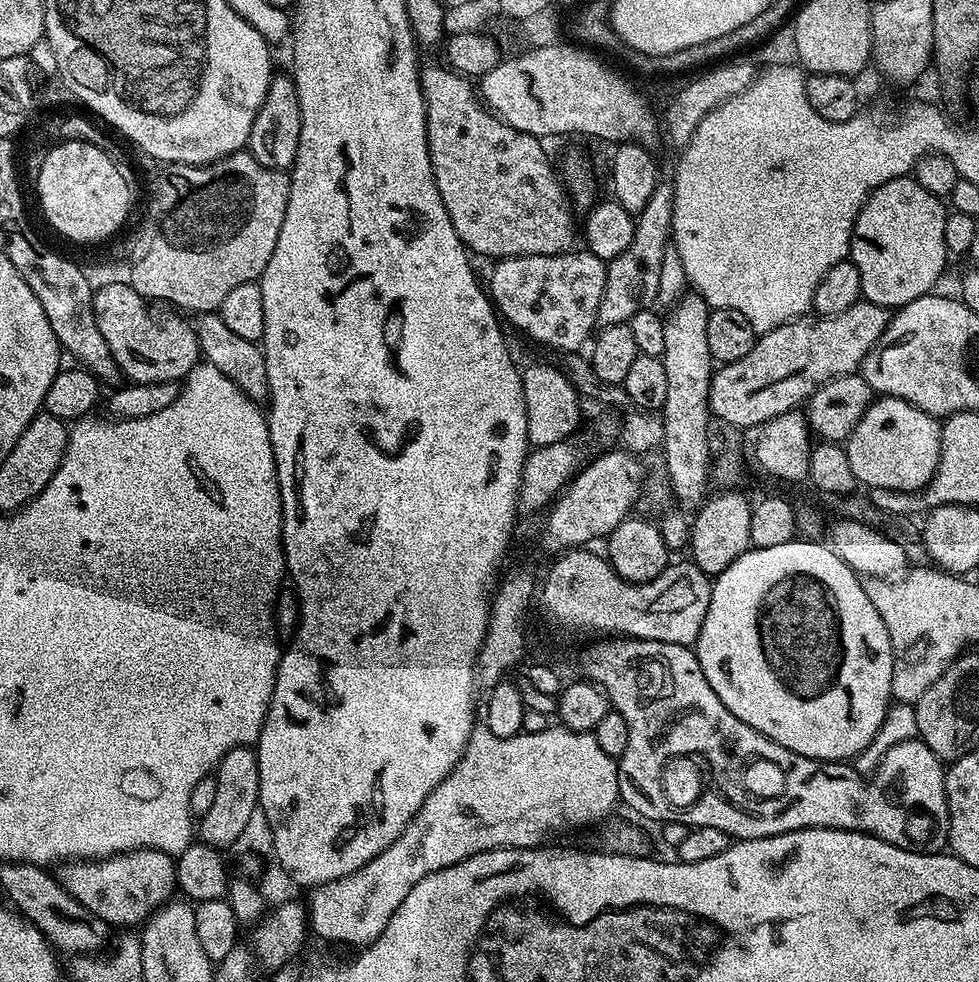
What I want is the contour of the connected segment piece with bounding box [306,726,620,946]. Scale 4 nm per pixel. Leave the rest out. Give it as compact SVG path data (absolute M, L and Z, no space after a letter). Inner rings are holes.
M477 726L473 728L466 750L462 754L462 758L454 766L454 770L450 770L448 777L429 794L426 802L422 802L418 814L414 814L414 818L405 826L402 834L398 834L398 838L394 838L394 842L390 842L390 846L386 846L386 850L382 850L382 854L378 854L370 863L362 866L354 874L334 878L334 882L315 885L309 891L312 893L309 894L308 900L306 899L306 907L311 931L315 935L317 932L324 940L337 940L340 944L356 944L355 946L372 944L382 934L382 930L386 930L386 922L390 922L390 918L394 918L394 910L398 910L398 906L402 906L402 898L406 898L406 894L410 894L410 890L414 890L414 886L418 886L418 882L422 882L422 878L426 878L426 874L434 874L434 870L454 866L479 852L489 852L495 848L535 848L543 845L547 841L544 840L547 836L552 836L555 832L562 831L563 828L584 828L587 824L598 823L599 820L605 819L604 821L607 821L609 819L607 816L615 810L619 800L620 769L613 756L604 753L602 746L598 746L598 738L595 734L572 732L569 728L563 726L549 726L541 732L521 731L514 737L498 738L485 726Z

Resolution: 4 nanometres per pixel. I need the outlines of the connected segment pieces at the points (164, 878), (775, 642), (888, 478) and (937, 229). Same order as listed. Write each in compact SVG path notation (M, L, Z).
M139 848L133 852L119 852L117 856L105 856L103 860L74 860L59 865L58 879L61 886L66 889L72 897L90 914L102 918L109 926L124 924L120 926L140 926L152 915L156 909L161 908L173 899L176 887L176 862L173 857L162 850L150 850Z
M797 538L782 546L769 548L749 547L720 576L712 580L710 606L706 610L706 618L702 622L702 630L698 634L694 651L702 666L702 674L706 674L706 682L710 682L710 690L722 698L722 706L734 714L746 726L758 730L766 738L778 742L778 746L786 746L794 754L802 754L811 760L827 760L829 762L848 762L860 755L870 746L870 742L884 725L892 698L892 643L886 630L886 622L882 622L882 614L874 610L874 602L866 598L861 577L838 554L832 551L827 543L816 544L812 538Z
M881 395L862 414L858 426L849 434L846 451L850 470L861 485L895 492L918 492L936 472L940 457L940 429L937 417L918 410L896 396Z
M911 175L895 176L890 182L886 182L882 186L873 188L868 193L868 200L862 206L862 210L858 214L858 218L854 222L854 230L852 231L852 247L850 249L850 259L854 262L854 266L858 266L858 278L862 278L861 297L869 300L872 304L877 304L889 310L899 310L905 308L910 302L914 302L914 298L922 298L929 295L933 291L932 288L940 280L940 275L944 272L944 267L948 264L950 253L946 246L946 208L943 208L941 197L930 194L930 190L926 190L926 186L918 186L918 182Z

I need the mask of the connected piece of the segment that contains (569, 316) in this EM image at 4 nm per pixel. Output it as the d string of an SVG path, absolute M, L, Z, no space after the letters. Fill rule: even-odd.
M573 250L561 256L506 256L493 264L496 265L488 284L486 280L486 288L505 321L508 319L530 339L560 352L576 352L589 343L597 327L596 311L606 290L605 261L590 251Z

